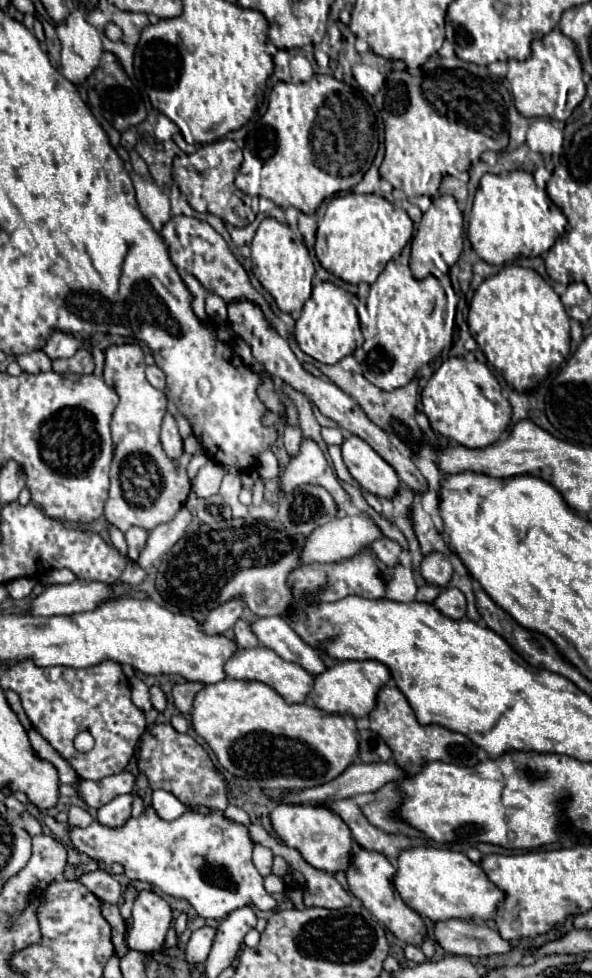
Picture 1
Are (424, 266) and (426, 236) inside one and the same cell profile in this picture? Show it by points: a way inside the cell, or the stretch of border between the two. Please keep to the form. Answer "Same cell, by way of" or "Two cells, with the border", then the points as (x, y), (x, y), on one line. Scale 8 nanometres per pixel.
Same cell, by way of (418, 267)

